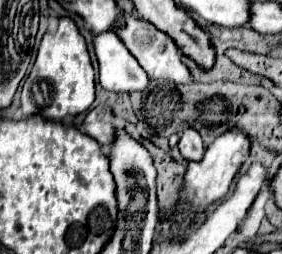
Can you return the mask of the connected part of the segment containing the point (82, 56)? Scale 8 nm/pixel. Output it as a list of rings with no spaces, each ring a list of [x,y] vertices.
[[[59,18],[57,30],[53,34],[45,34],[35,58],[35,64],[31,68],[31,74],[27,76],[23,90],[21,90],[21,108],[23,108],[23,116],[31,116],[31,114],[43,114],[49,120],[63,120],[65,116],[75,116],[85,112],[95,100],[95,70],[91,64],[91,56],[87,50],[87,42],[83,38],[83,34],[79,32],[77,24],[73,22],[73,18]]]

